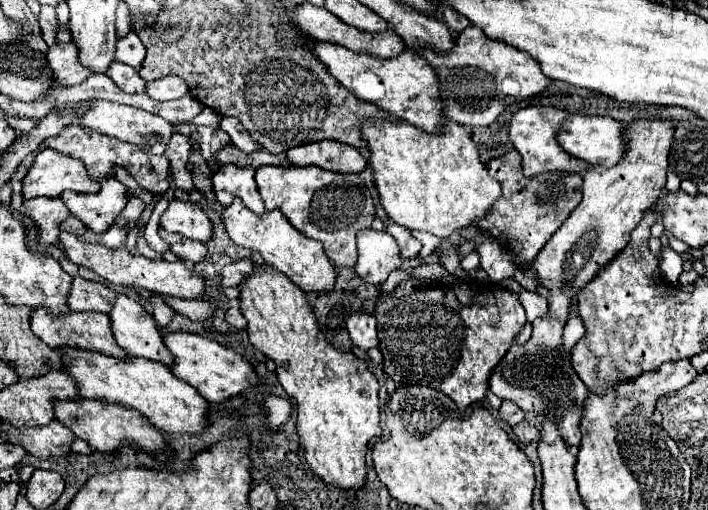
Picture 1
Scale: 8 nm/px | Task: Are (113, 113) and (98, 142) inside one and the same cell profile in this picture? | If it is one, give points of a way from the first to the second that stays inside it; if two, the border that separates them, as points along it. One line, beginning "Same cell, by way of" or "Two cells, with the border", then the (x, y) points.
Two cells, with the border (76, 124), (89, 128), (89, 130), (101, 131), (120, 141), (139, 145), (147, 153), (164, 154)

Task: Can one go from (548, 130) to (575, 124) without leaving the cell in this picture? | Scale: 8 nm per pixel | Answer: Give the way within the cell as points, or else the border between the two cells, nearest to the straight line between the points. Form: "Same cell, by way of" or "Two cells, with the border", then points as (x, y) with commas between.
Two cells, with the border (569, 114), (569, 117), (562, 123), (561, 131), (558, 135), (559, 144), (570, 155), (585, 161), (591, 166)

